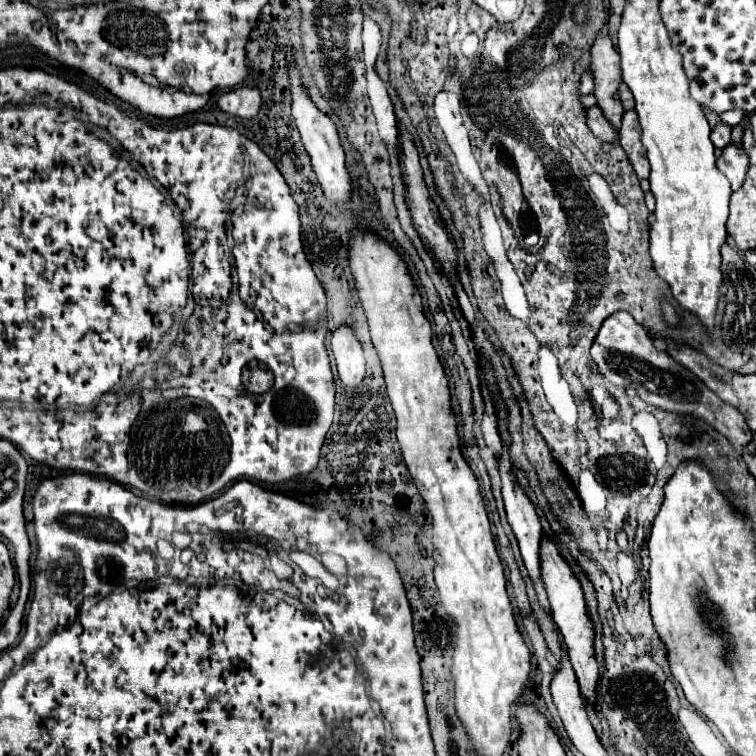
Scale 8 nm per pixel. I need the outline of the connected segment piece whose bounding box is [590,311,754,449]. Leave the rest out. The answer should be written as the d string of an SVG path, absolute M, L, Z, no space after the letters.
M622 311L608 317L608 321L604 321L604 325L600 327L600 333L596 335L590 353L600 367L600 373L608 381L636 389L638 397L648 405L704 419L708 425L720 431L736 449L742 449L750 443L754 431L746 425L744 415L736 407L726 405L720 397L716 397L716 393L712 393L692 371L676 363L666 351L658 351L648 331L638 325L630 313Z

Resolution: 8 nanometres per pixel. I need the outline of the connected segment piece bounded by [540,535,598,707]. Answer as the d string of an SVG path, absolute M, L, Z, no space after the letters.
M546 535L542 537L542 543L540 543L540 577L542 577L542 583L546 587L550 607L552 607L552 617L558 625L558 631L564 639L566 649L568 649L570 663L576 671L580 693L594 707L596 683L598 683L598 661L594 657L594 627L592 627L592 621L590 621L588 611L586 611L584 591L582 591L580 581L572 573L570 565L566 563L566 559L560 555L556 543L552 543Z

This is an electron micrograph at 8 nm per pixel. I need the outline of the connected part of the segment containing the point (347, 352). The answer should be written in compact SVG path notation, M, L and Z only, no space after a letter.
M338 327L332 333L330 349L336 359L340 381L344 385L360 385L366 375L366 361L354 331L350 327Z

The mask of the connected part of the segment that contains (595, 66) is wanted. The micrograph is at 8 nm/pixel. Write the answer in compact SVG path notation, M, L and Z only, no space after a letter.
M598 35L594 47L592 47L592 75L594 75L594 95L598 99L598 107L604 111L604 115L620 125L620 117L624 113L618 97L618 87L622 83L622 71L620 71L620 57L612 45L610 35Z

